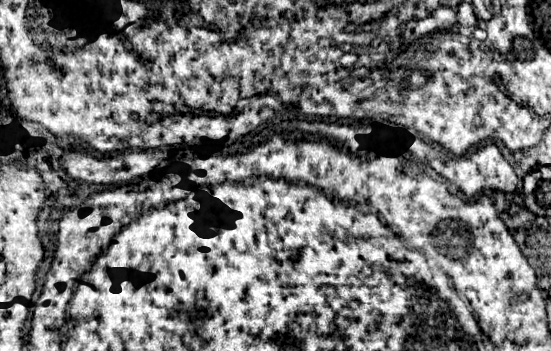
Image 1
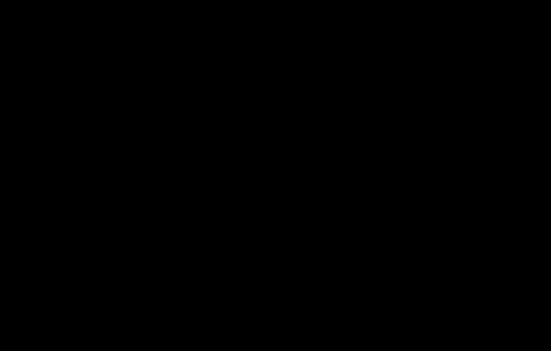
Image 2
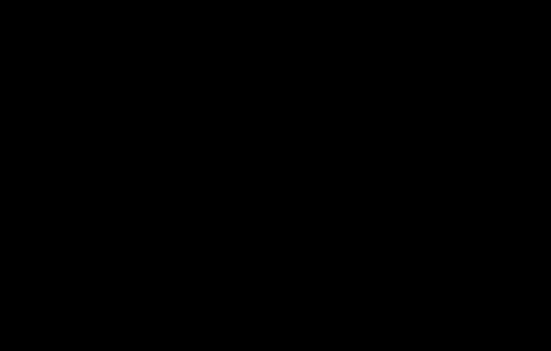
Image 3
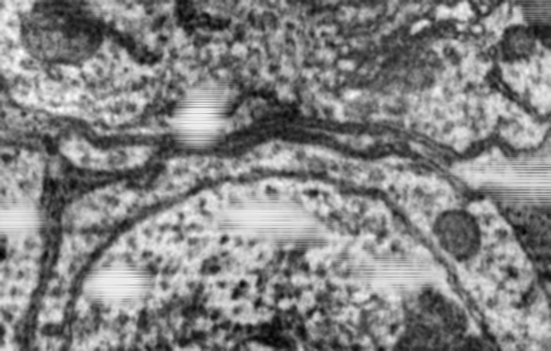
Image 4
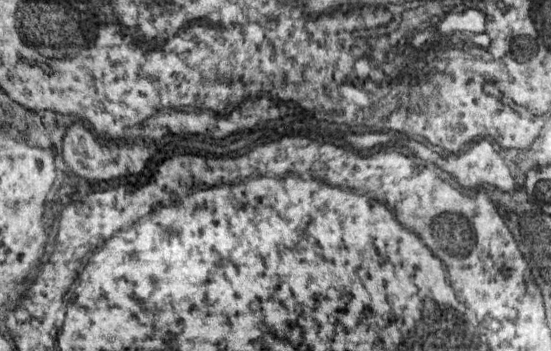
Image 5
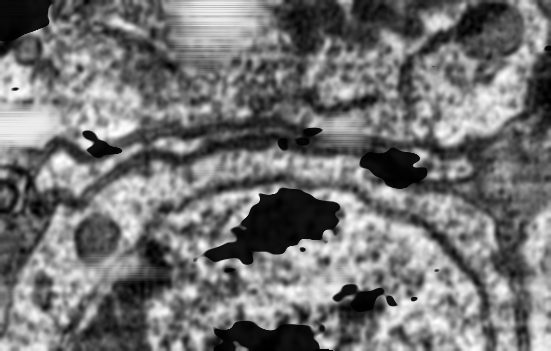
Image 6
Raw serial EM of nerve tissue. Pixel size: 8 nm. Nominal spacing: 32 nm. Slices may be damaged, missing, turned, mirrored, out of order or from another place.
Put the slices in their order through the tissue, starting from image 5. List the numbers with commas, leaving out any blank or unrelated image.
5, 4, 1, 6

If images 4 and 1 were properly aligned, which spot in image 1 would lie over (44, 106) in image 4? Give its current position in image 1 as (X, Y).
(42, 115)

